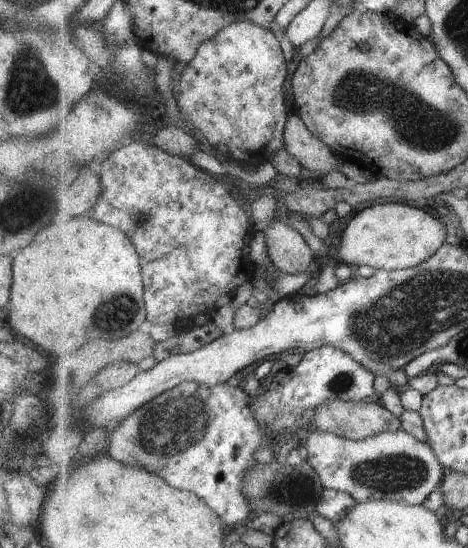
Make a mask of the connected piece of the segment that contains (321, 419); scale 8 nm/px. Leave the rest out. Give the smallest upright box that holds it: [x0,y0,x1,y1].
[313,398,403,440]

